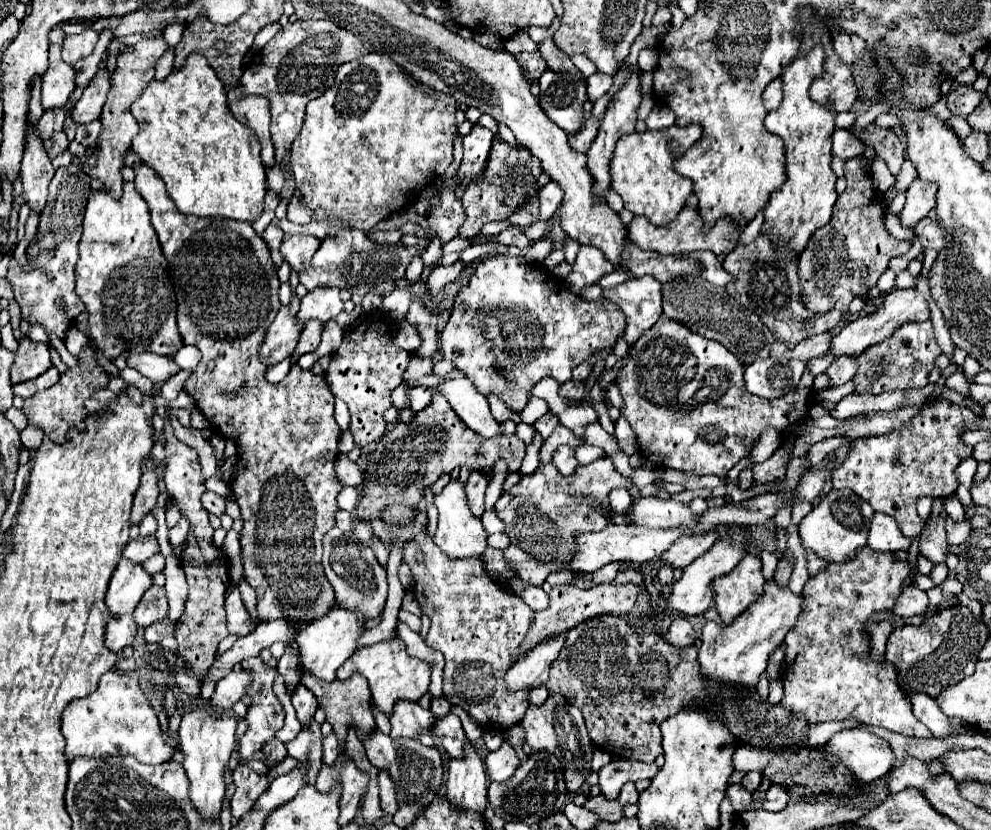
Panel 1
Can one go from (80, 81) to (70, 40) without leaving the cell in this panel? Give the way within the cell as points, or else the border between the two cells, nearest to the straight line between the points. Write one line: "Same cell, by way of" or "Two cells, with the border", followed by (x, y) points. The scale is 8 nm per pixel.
Two cells, with the border (75, 67), (81, 59), (84, 59), (93, 52), (100, 33)

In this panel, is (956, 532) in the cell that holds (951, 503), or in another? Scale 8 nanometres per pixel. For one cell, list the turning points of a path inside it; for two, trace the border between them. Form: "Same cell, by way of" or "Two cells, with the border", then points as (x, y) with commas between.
Two cells, with the border (948, 516), (954, 518), (954, 520), (957, 520), (958, 522), (963, 522), (966, 520)

